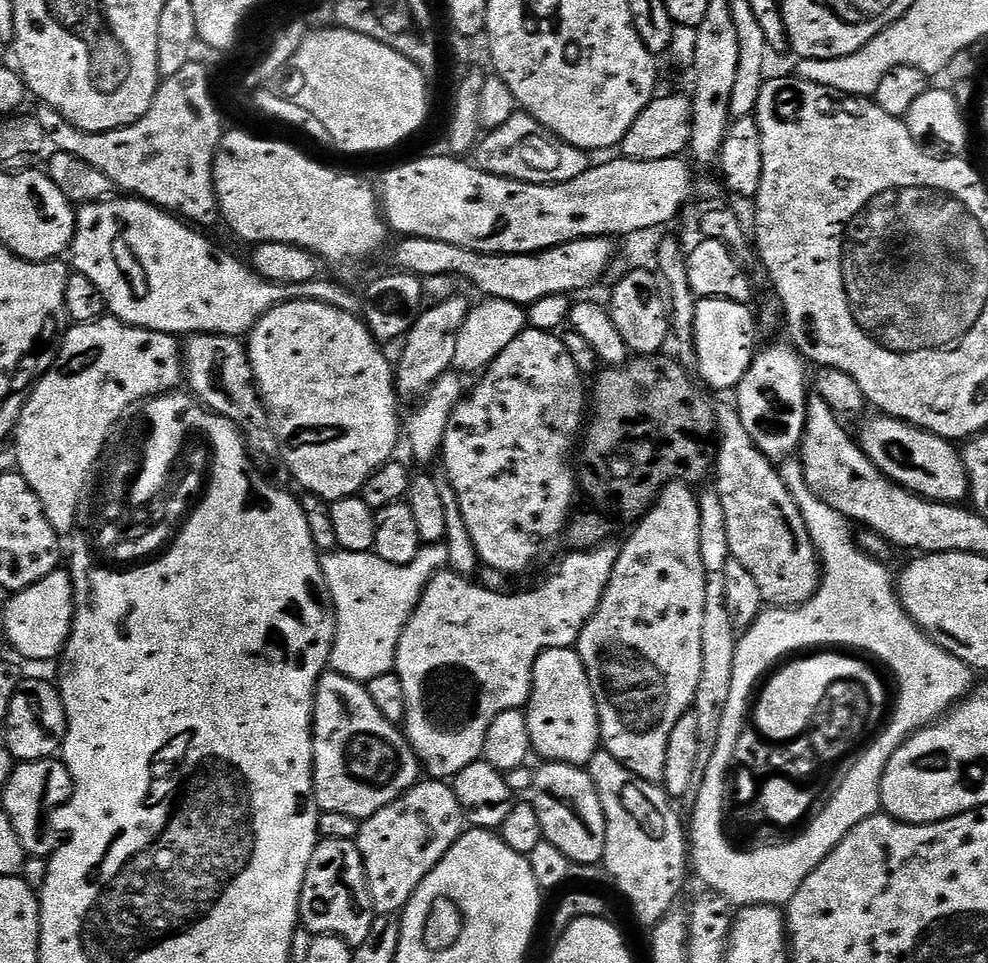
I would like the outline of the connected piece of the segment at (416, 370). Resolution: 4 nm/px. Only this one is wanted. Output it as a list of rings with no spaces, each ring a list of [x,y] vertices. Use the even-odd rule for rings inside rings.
[[[464,294],[452,296],[448,301],[439,302],[432,308],[424,308],[412,323],[412,329],[402,341],[404,349],[400,361],[394,364],[396,395],[413,402],[420,402],[444,374],[449,372],[454,362],[454,349],[458,346],[458,330],[466,322],[470,301]]]

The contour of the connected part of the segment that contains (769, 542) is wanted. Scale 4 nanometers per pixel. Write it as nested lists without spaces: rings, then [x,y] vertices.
[[[731,403],[728,404],[715,405],[718,451],[714,456],[714,487],[721,496],[730,556],[750,570],[750,578],[758,582],[765,605],[794,608],[797,604],[805,604],[820,588],[822,568],[818,563],[816,548],[812,545],[806,522],[802,522],[802,514],[790,494],[785,477],[780,477],[776,473],[777,465],[768,460],[758,446],[754,446],[750,434],[746,434],[746,426],[742,426],[739,411]]]

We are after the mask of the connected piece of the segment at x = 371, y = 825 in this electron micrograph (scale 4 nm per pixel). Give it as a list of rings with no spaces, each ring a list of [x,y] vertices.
[[[421,779],[390,806],[366,818],[356,829],[356,849],[364,863],[366,882],[376,916],[394,916],[403,912],[414,890],[446,858],[446,850],[466,831],[464,811],[451,783]]]

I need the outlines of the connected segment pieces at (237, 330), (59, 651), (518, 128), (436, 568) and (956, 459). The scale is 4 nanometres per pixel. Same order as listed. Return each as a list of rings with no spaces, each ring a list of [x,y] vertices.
[[[105,198],[76,208],[76,233],[70,249],[70,264],[79,275],[90,278],[90,282],[102,290],[105,309],[123,324],[177,338],[193,334],[244,338],[275,304],[286,300],[313,300],[343,312],[357,311],[355,294],[332,280],[317,278],[305,284],[274,284],[253,272],[245,261],[243,264],[238,257],[215,248],[200,233],[203,231],[189,226],[173,213],[139,198],[116,199]]]
[[[57,570],[46,574],[34,586],[21,592],[11,593],[4,608],[4,632],[12,643],[12,648],[28,660],[52,660],[63,657],[64,647],[72,636],[72,618],[74,615],[74,589],[72,573]]]
[[[517,110],[513,116],[506,118],[506,122],[502,122],[502,126],[491,129],[487,135],[484,141],[481,139],[475,145],[474,157],[476,167],[486,174],[531,184],[565,184],[578,178],[578,174],[586,174],[590,166],[589,153],[578,146],[570,146],[565,140],[553,139],[548,129],[523,110]]]
[[[428,546],[409,564],[391,564],[377,556],[375,551],[337,550],[321,559],[322,574],[326,578],[332,610],[336,614],[331,671],[351,680],[367,682],[382,678],[382,674],[395,669],[402,630],[414,614],[424,588],[441,571],[445,556],[443,547]]]
[[[883,414],[873,415],[873,420],[858,432],[860,448],[883,476],[895,484],[940,504],[960,504],[970,496],[968,471],[961,449],[953,441],[943,440],[925,428],[915,428],[905,420],[896,420]]]

